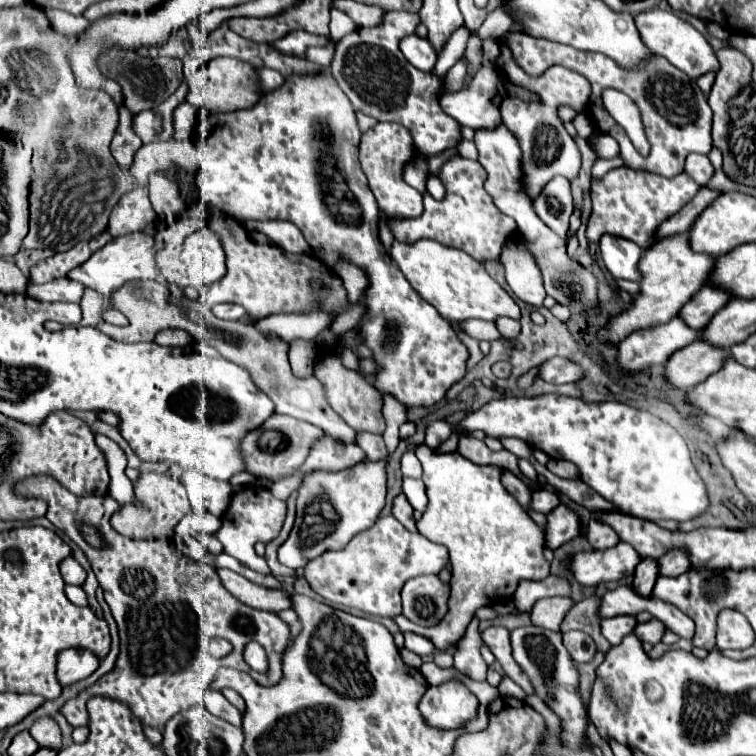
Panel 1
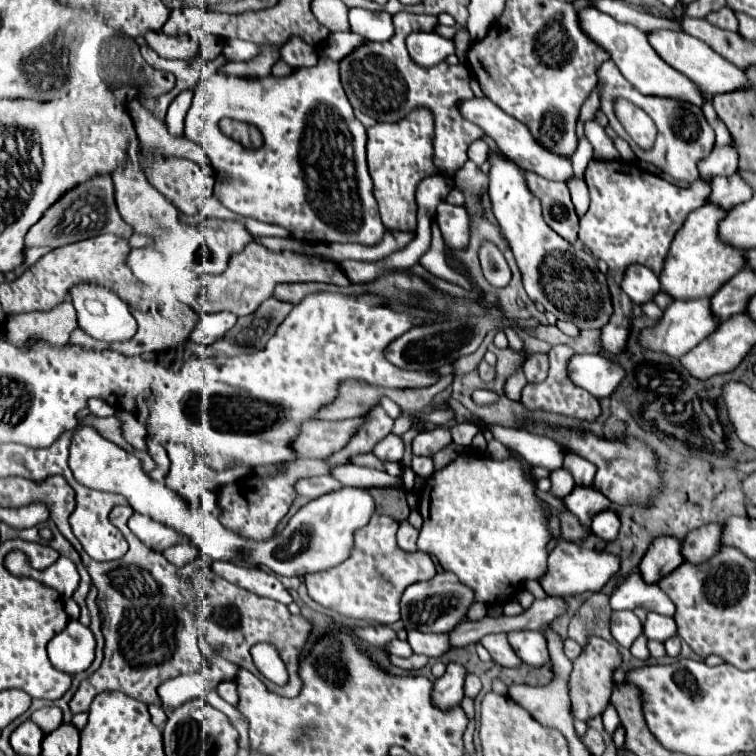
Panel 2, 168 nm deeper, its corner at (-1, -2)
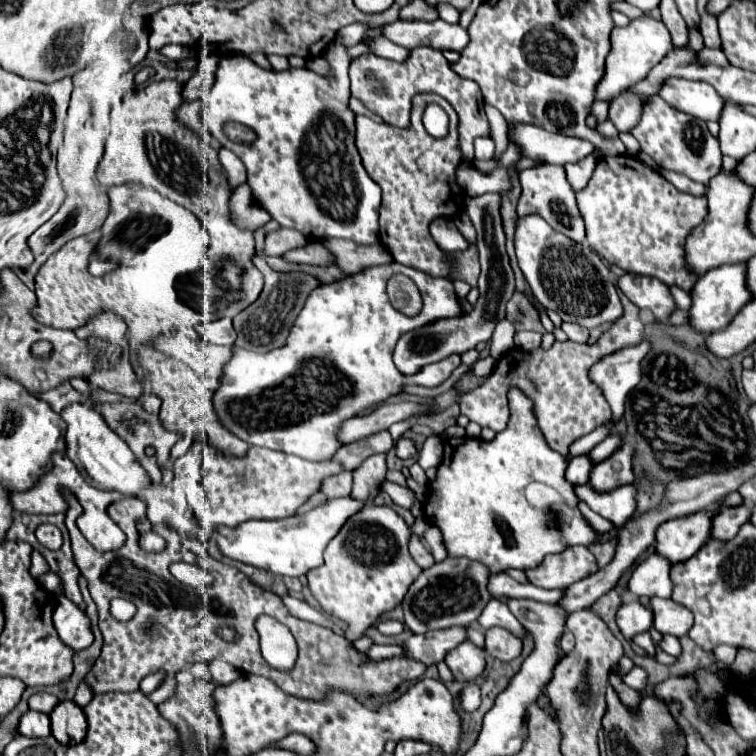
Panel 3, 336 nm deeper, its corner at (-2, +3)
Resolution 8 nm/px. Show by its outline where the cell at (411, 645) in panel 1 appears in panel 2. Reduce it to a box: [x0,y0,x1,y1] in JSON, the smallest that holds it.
[388,639,412,657]

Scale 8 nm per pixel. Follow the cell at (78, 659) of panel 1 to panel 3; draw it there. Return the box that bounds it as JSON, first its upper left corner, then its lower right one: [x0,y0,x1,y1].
[53,596,93,650]

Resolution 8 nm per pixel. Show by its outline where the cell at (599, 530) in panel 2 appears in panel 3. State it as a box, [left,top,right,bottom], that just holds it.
[575,484,635,528]

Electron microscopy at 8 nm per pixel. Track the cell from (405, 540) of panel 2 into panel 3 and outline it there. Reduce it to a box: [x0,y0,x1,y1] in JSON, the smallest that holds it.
[409,536,435,568]

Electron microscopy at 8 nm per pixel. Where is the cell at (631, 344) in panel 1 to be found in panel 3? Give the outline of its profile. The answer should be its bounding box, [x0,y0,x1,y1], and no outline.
[689,262,753,334]

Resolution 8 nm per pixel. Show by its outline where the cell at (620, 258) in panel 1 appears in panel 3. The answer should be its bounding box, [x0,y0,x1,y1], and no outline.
[617,274,677,320]

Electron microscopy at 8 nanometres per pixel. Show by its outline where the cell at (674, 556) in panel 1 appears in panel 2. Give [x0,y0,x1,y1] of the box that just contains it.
[682,523,722,565]

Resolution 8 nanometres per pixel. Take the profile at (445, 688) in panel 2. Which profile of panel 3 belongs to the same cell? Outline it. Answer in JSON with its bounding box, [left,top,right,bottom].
[445,640,487,682]

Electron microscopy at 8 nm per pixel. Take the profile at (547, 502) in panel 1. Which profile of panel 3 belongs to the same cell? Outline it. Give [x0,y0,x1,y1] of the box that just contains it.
[567,454,593,484]

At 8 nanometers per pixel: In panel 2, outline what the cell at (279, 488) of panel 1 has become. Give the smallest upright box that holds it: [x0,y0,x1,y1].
[296,475,342,499]

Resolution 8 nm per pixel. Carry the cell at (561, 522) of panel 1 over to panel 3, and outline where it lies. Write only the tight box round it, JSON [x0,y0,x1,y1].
[591,444,635,490]

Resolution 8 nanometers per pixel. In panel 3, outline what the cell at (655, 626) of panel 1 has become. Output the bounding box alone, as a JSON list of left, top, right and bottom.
[651,598,693,638]

